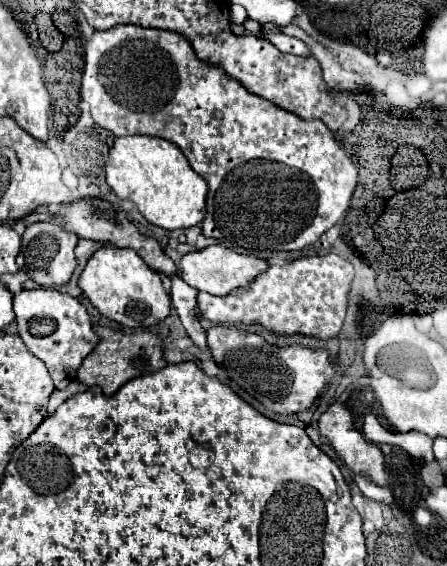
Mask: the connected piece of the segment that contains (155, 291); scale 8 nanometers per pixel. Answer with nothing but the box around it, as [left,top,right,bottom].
[78,246,170,328]

